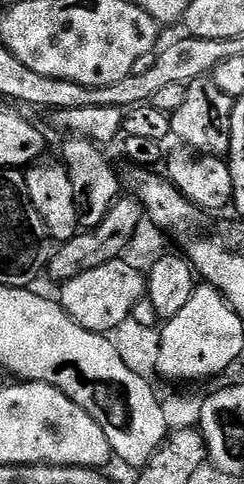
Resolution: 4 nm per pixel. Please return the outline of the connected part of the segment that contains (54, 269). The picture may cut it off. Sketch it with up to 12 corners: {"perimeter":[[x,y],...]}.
{"perimeter":[[119,197],[94,230],[51,253],[61,284],[119,261],[144,226],[140,200]]}

